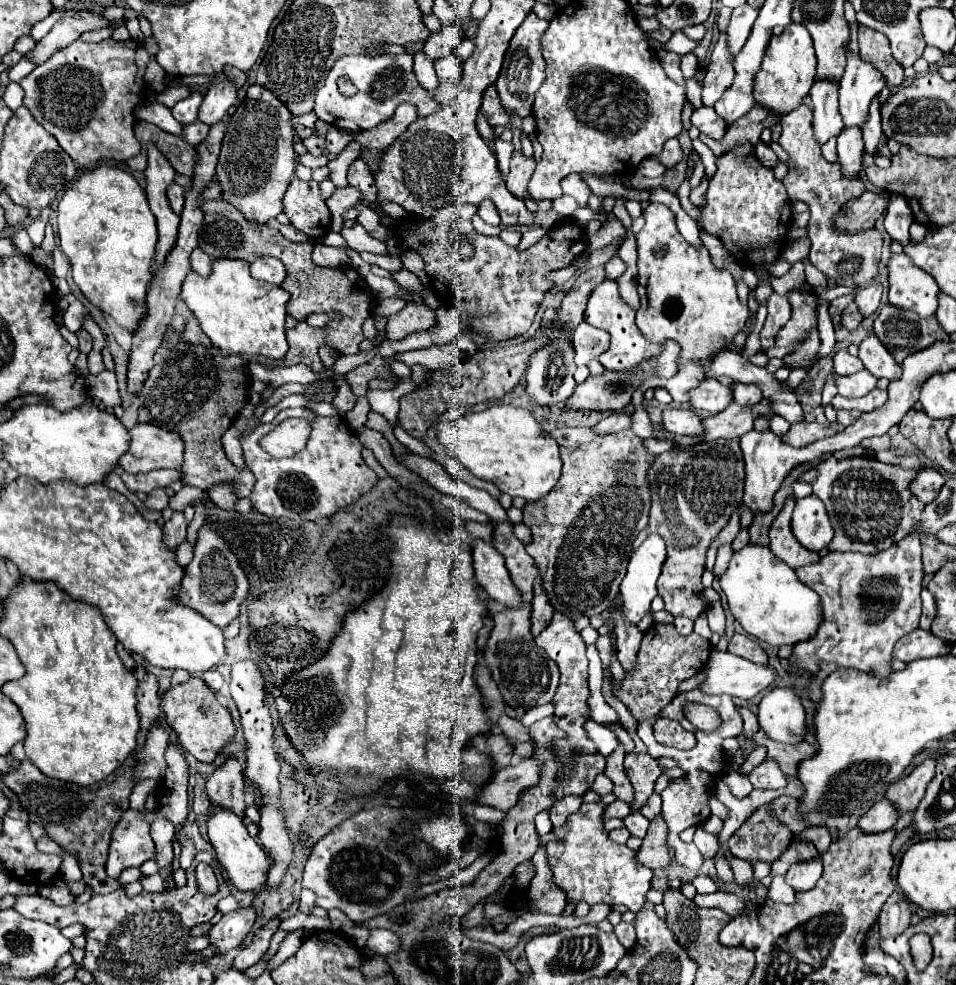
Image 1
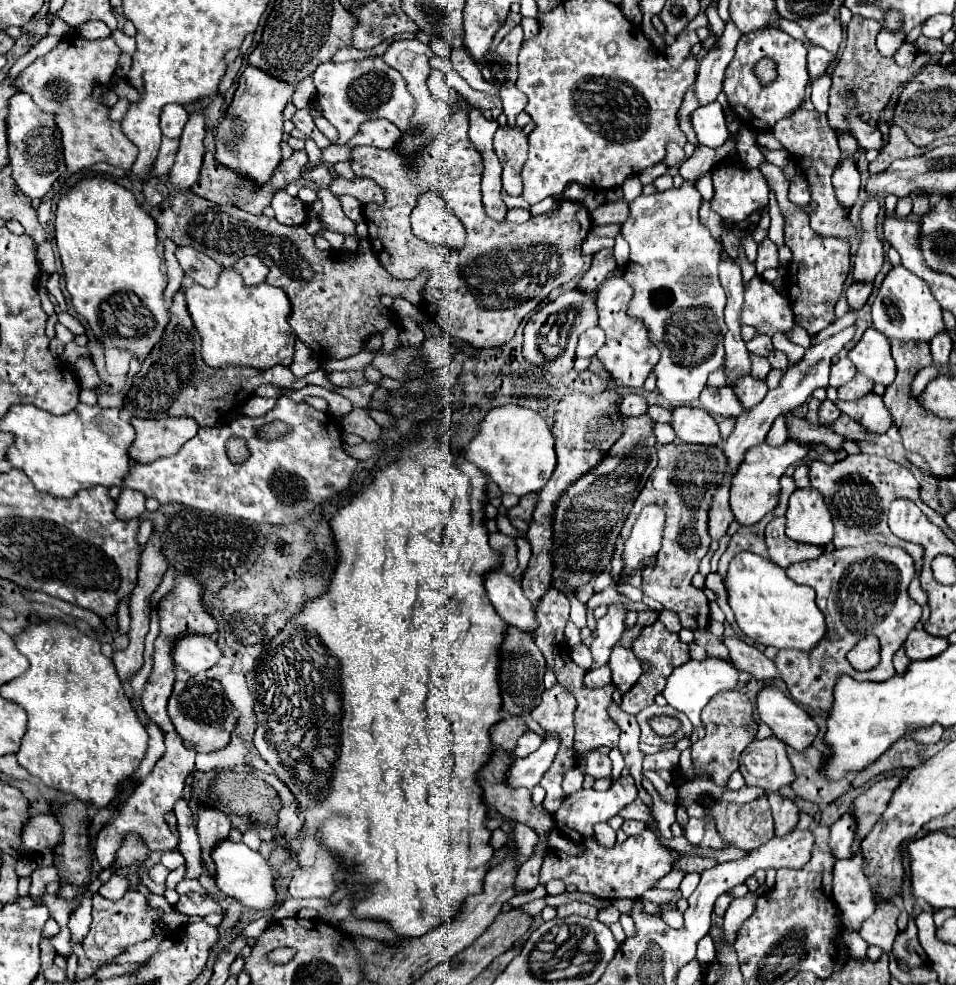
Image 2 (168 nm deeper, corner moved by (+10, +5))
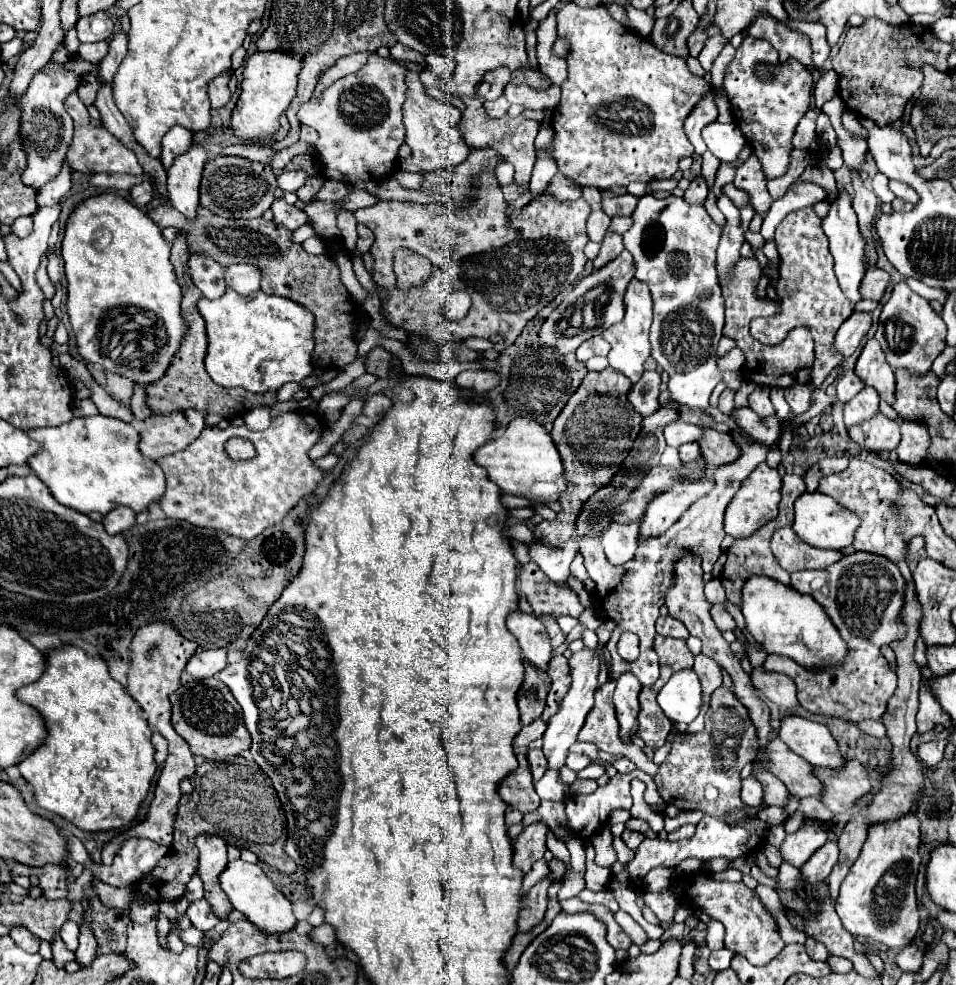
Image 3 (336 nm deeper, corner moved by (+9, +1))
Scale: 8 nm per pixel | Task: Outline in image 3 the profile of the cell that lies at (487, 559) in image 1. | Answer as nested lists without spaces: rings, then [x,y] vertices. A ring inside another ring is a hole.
[[[516,610],[508,616],[508,630],[518,638],[524,658],[530,664],[546,670],[552,658],[552,646],[544,624],[538,618]]]

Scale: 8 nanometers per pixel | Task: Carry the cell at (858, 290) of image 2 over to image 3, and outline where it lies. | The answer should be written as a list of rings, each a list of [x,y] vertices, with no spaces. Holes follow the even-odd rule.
[[[872,268],[864,276],[864,282],[860,286],[860,294],[862,294],[862,298],[880,300],[884,296],[888,284],[890,284],[890,274],[880,268]]]

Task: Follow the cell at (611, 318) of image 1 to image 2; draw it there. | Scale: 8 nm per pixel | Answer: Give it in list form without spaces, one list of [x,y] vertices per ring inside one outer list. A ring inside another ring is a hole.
[[[609,276],[601,282],[601,286],[595,290],[595,302],[597,302],[597,314],[599,314],[599,326],[605,330],[607,340],[603,348],[597,352],[597,358],[609,372],[609,376],[621,384],[621,386],[633,386],[641,388],[649,372],[653,370],[655,362],[659,362],[659,350],[655,344],[647,338],[647,328],[637,318],[627,316],[627,306],[631,300],[631,286],[621,276]]]

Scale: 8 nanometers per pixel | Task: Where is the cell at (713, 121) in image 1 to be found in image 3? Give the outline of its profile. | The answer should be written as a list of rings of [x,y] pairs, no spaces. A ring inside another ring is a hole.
[[[712,122],[702,130],[702,138],[708,150],[720,162],[734,162],[740,150],[746,146],[746,138],[736,122],[730,122],[730,124]]]

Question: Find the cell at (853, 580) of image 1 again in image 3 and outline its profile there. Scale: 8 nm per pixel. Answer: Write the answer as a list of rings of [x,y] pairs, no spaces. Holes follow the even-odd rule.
[[[854,552],[844,556],[840,562],[824,568],[824,570],[804,570],[792,574],[792,588],[798,592],[810,594],[830,616],[830,620],[838,626],[840,636],[848,642],[848,658],[844,660],[844,666],[828,668],[828,670],[804,670],[802,666],[796,666],[790,658],[784,656],[768,656],[762,664],[766,672],[780,672],[794,680],[798,688],[798,702],[802,708],[806,708],[812,714],[826,714],[834,718],[842,718],[848,722],[860,722],[866,718],[880,720],[890,696],[896,690],[896,674],[890,670],[888,660],[882,656],[880,648],[884,644],[890,644],[894,640],[904,638],[904,626],[900,622],[900,610],[904,602],[904,578],[894,562],[890,562],[884,556],[868,554],[868,552]]]

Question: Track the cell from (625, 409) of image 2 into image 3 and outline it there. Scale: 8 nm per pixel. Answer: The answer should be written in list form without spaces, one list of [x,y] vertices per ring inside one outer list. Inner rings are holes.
[[[650,370],[644,372],[642,378],[632,386],[628,400],[642,416],[650,416],[660,408],[658,394],[660,394],[660,374],[656,370]]]

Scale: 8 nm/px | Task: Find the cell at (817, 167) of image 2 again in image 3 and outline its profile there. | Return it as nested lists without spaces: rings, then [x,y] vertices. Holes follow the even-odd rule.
[[[802,118],[798,128],[796,128],[796,134],[794,134],[794,146],[808,146],[810,140],[814,138],[816,134],[816,122],[814,120],[808,120],[808,118]]]

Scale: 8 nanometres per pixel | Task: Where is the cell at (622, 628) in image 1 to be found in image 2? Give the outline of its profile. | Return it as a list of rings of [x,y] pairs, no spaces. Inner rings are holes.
[[[619,642],[611,648],[609,668],[611,668],[611,674],[613,674],[613,682],[617,684],[621,694],[625,694],[639,680],[639,674],[643,672],[633,650],[625,648]]]

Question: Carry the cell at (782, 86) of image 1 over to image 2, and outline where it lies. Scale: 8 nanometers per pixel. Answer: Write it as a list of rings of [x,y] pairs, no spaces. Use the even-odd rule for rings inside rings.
[[[763,28],[741,36],[735,58],[731,60],[731,66],[725,72],[723,92],[727,94],[733,114],[743,126],[757,132],[765,132],[765,130],[771,130],[779,118],[799,108],[805,96],[807,82],[809,82],[807,46],[801,40],[791,38],[779,28]],[[763,58],[773,60],[777,66],[777,78],[771,84],[761,84],[755,74],[755,66]]]

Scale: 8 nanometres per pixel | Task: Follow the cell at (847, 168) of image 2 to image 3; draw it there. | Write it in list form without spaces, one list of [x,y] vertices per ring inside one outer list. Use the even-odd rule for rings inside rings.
[[[842,192],[842,196],[832,202],[832,208],[830,208],[830,214],[822,220],[822,228],[824,228],[824,234],[828,236],[830,240],[830,252],[834,256],[834,272],[836,272],[836,278],[838,278],[838,284],[844,292],[844,296],[850,300],[850,302],[860,302],[862,296],[860,296],[860,282],[866,274],[866,256],[864,256],[864,248],[866,248],[866,240],[858,228],[858,218],[856,218],[856,212],[852,208],[852,200],[846,192]]]

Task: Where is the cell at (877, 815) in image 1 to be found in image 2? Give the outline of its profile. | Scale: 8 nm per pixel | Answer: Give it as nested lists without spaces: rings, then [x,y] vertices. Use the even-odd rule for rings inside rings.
[[[849,810],[831,826],[831,850],[837,858],[851,856],[851,846],[853,846],[855,834],[857,834],[857,824],[855,824],[853,812]]]

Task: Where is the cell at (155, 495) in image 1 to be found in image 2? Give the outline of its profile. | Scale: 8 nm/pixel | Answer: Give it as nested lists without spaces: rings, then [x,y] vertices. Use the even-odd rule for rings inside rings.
[[[125,488],[117,500],[117,518],[121,520],[131,520],[131,518],[139,518],[145,512],[145,496],[139,490],[131,490]]]

